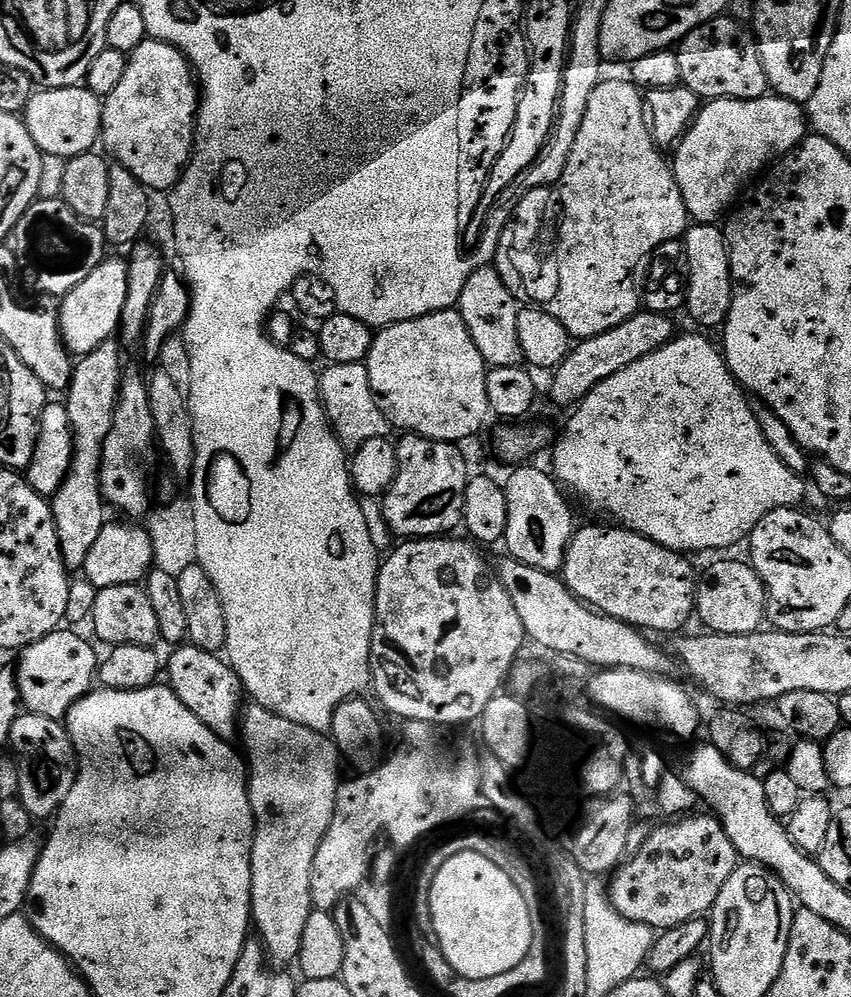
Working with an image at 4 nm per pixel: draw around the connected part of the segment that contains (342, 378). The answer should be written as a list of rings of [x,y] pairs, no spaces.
[[[365,363],[334,364],[329,365],[326,370],[325,373],[321,373],[319,379],[321,400],[324,402],[324,411],[328,416],[329,424],[332,425],[334,433],[339,437],[340,443],[344,445],[345,449],[355,450],[368,442],[372,437],[387,437],[391,433],[392,428],[377,406],[376,396],[373,394],[370,386],[367,365]]]

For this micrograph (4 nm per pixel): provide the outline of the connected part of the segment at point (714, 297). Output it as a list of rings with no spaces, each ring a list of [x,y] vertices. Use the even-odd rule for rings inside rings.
[[[693,223],[682,237],[684,253],[688,256],[686,312],[692,315],[694,323],[701,324],[704,328],[716,329],[728,321],[734,291],[728,242],[725,233],[718,229],[716,224]]]

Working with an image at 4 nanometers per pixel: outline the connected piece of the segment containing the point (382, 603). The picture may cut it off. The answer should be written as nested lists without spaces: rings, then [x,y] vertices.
[[[412,538],[401,543],[401,548],[393,547],[376,579],[372,688],[380,699],[379,707],[401,716],[404,722],[443,726],[479,721],[490,700],[501,695],[500,687],[507,676],[509,679],[520,647],[526,644],[522,618],[518,618],[518,610],[514,610],[514,602],[510,602],[493,565],[488,565],[471,539],[452,539],[456,538]]]

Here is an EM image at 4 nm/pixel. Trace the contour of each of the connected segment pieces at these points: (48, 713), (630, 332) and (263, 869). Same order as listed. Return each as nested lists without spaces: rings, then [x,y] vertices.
[[[57,630],[48,632],[38,642],[34,642],[29,648],[19,653],[20,665],[15,665],[14,671],[18,690],[20,691],[20,703],[27,711],[38,714],[42,718],[63,721],[83,701],[85,694],[93,691],[96,680],[96,652],[76,632],[64,632]]]
[[[641,310],[636,312],[626,322],[614,326],[614,330],[606,330],[606,334],[592,336],[589,340],[579,341],[569,352],[565,360],[555,369],[552,380],[552,400],[560,408],[575,409],[580,401],[586,399],[598,385],[606,382],[618,370],[626,370],[626,366],[634,366],[646,354],[654,354],[671,340],[675,340],[678,329],[671,315],[662,312]]]
[[[258,703],[245,707],[242,712],[242,736],[244,732],[243,755],[246,757],[248,765],[248,793],[250,794],[250,806],[252,807],[252,817],[256,819],[256,836],[252,839],[252,924],[260,933],[258,939],[268,953],[268,959],[273,965],[288,966],[297,959],[302,946],[302,934],[306,931],[306,918],[314,911],[312,899],[310,898],[310,878],[314,870],[314,858],[318,854],[318,846],[322,846],[322,838],[326,838],[326,830],[330,830],[330,822],[334,818],[334,806],[338,798],[338,790],[342,783],[340,776],[340,764],[342,757],[339,748],[325,733],[315,732],[306,726],[298,726],[298,722],[290,722],[290,718],[282,718],[270,710],[266,710]]]

